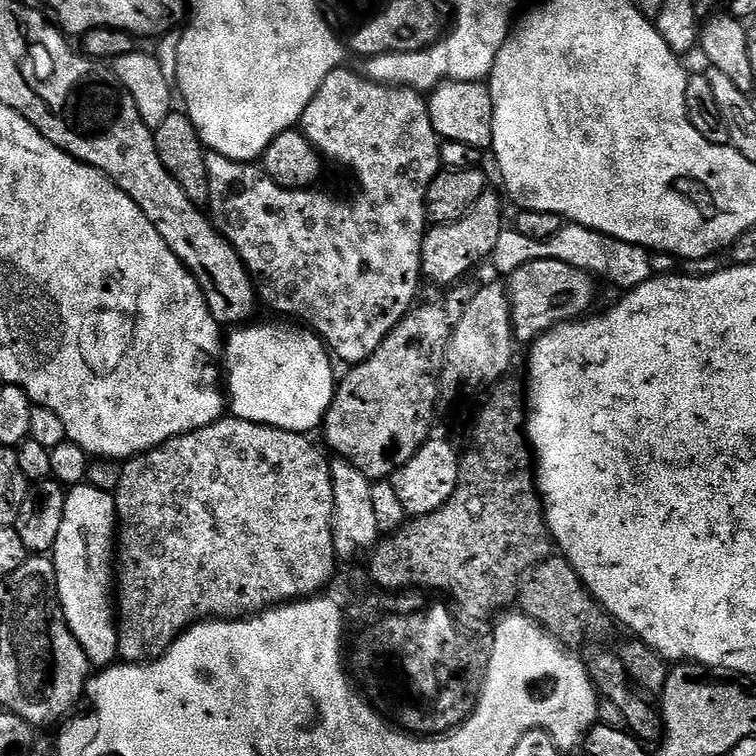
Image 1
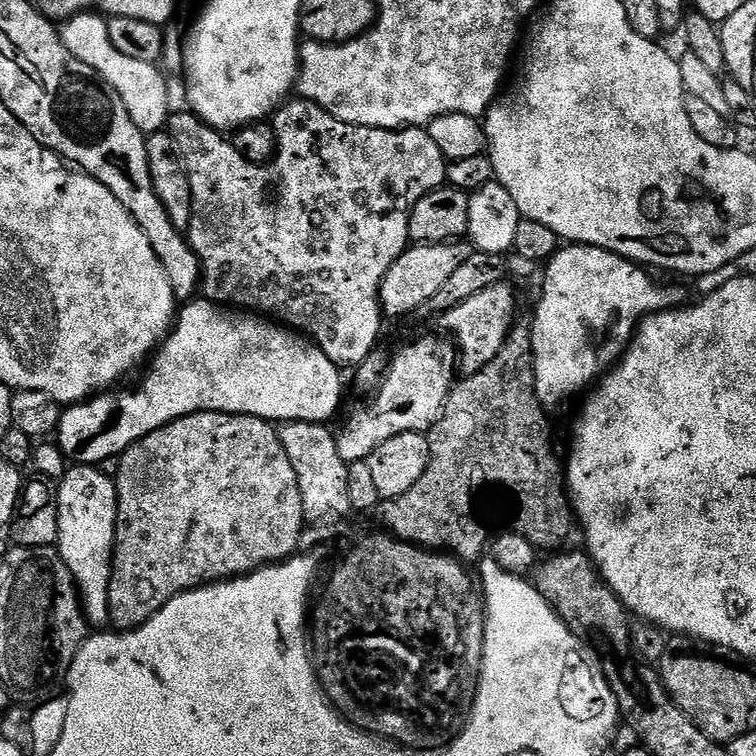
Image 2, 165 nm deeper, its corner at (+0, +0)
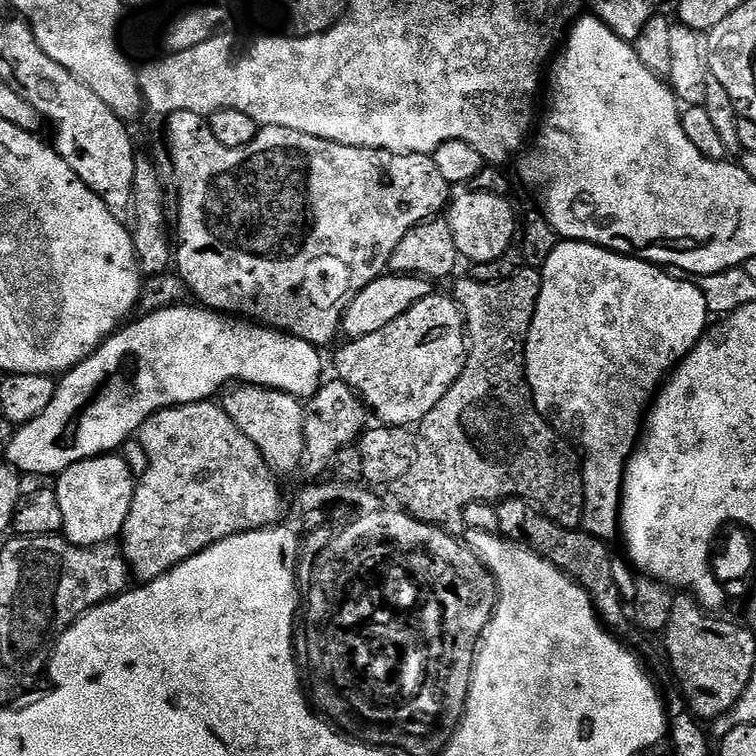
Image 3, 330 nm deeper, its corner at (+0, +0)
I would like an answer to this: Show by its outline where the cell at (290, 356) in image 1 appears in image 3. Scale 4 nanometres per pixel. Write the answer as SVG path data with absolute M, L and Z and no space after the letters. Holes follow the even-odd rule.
M181 302L172 308L141 315L141 320L133 319L113 332L78 367L63 373L56 385L54 402L50 402L38 418L17 427L14 438L6 446L8 463L21 474L55 477L78 462L120 450L158 410L172 408L175 404L212 400L219 388L227 389L237 382L273 388L297 398L311 398L320 389L325 379L324 360L320 357L323 356L321 349L315 344L259 322L249 322L203 306L195 307Z

